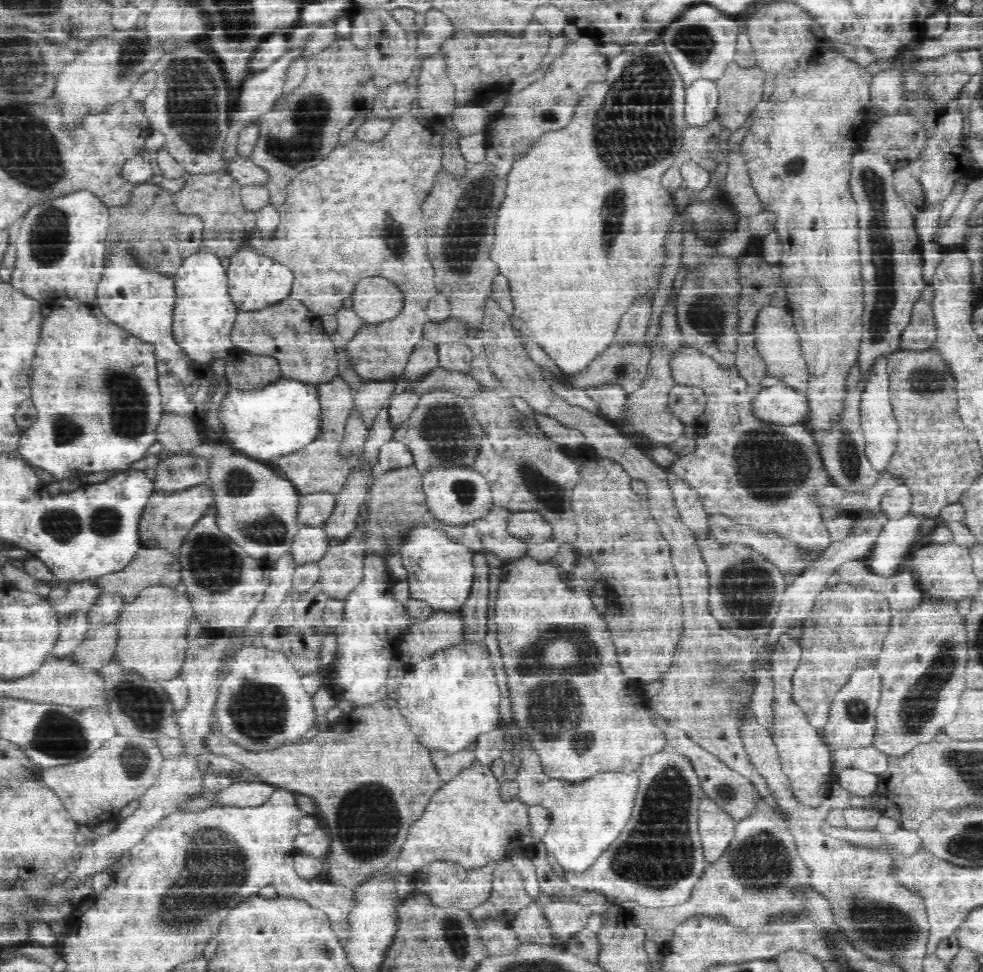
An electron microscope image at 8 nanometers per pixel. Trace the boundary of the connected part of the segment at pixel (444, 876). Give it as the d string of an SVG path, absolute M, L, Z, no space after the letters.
M433 862L418 868L408 876L412 885L409 898L423 896L434 908L456 908L456 910L470 910L488 900L492 891L493 872L496 864L478 868L478 870L464 870L464 868L449 862Z

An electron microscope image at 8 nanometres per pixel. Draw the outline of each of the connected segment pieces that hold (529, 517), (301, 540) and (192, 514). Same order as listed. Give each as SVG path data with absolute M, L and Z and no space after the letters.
M516 511L510 518L510 531L534 544L554 537L554 527L548 519L536 511Z
M324 523L319 525L302 524L291 549L291 552L294 553L296 564L301 565L322 560L330 548L330 539Z
M209 482L179 491L154 491L140 520L139 536L142 539L142 546L179 550L186 536L192 532L193 526L202 520L202 516L215 512L216 508L218 508L218 499Z

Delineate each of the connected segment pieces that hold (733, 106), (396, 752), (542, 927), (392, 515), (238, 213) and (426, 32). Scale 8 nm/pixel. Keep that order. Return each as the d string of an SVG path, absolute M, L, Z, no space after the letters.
M734 62L717 80L720 96L715 118L728 132L738 132L748 122L750 112L756 108L754 98L758 94L758 82L764 82L764 74L758 68L742 70Z
M390 696L382 700L370 701L365 706L356 706L350 714L342 714L344 724L338 724L338 732L326 730L309 740L299 740L296 744L282 744L274 750L249 752L238 747L228 738L212 732L201 736L207 750L232 760L256 771L272 785L292 791L295 794L308 795L318 805L317 811L326 820L331 844L327 861L329 874L334 881L340 881L351 889L370 872L386 868L398 858L408 831L426 808L430 797L443 785L440 772L434 766L432 756L418 748L414 734L406 728L406 720L400 716L398 702Z
M530 903L514 916L511 927L519 941L538 941L544 944L558 941L547 929L546 919L541 915L541 905L542 903Z
M404 467L376 473L371 480L370 492L364 506L365 515L359 525L362 556L377 556L387 564L390 556L400 554L402 546L410 540L412 532L418 528L434 527L458 544L465 544L471 550L482 550L477 528L469 523L448 523L435 518L426 503L422 473L415 467Z
M222 169L216 172L191 174L185 178L184 188L171 194L174 206L181 213L197 214L210 222L210 228L204 233L204 243L208 244L220 257L230 259L233 252L246 244L250 229L254 232L256 214L254 209L246 207L242 201L242 183L234 175Z
M432 8L428 14L426 14L426 26L422 28L422 34L417 41L416 48L418 51L419 61L422 62L424 56L428 54L434 54L434 52L439 51L442 45L442 42L452 36L456 32L456 26L452 24L452 20L442 14L440 10Z

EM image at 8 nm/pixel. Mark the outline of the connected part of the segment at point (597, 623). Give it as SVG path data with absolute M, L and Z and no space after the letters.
M580 555L582 558L573 564L568 572L558 574L556 567L548 562L539 563L530 557L522 558L503 566L504 580L499 582L500 588L497 590L496 600L496 624L498 624L498 642L500 642L501 654L518 654L526 644L536 640L536 626L546 632L546 630L556 630L560 626L570 626L572 630L584 630L584 632L608 632L604 628L604 622L600 614L594 608L594 596L598 596L596 590L602 584L600 567L590 555Z

